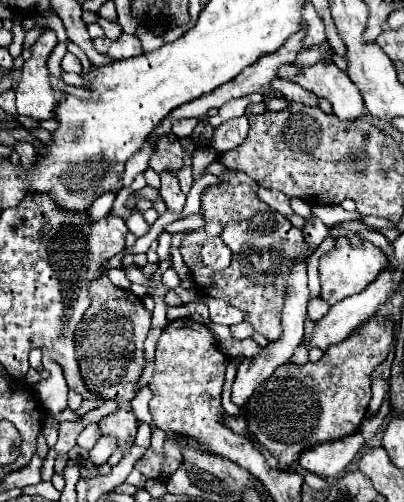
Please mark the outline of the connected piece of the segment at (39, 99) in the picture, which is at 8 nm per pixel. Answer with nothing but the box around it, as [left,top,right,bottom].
[16,30,58,120]

